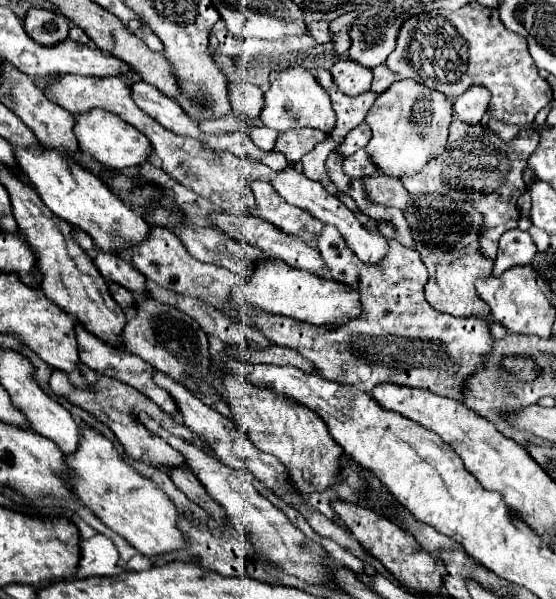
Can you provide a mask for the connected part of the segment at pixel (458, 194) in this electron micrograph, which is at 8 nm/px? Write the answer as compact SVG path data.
M458 119L450 123L450 135L446 151L432 159L420 175L402 179L404 189L410 195L440 195L452 201L470 201L482 213L482 231L480 231L480 253L488 259L496 259L498 239L504 231L516 229L520 213L516 201L524 189L514 183L522 181L522 169L528 163L528 157L536 151L540 135L536 131L520 131L512 141L504 143L490 127L466 125Z

